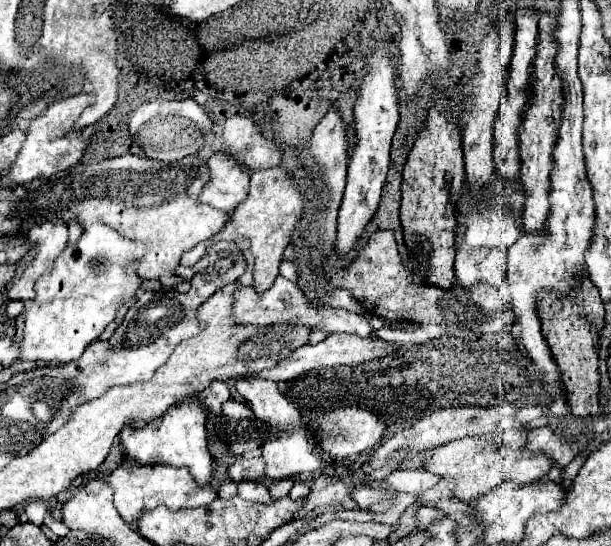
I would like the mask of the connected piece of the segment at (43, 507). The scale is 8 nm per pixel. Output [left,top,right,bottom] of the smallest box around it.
[22,500,52,524]

